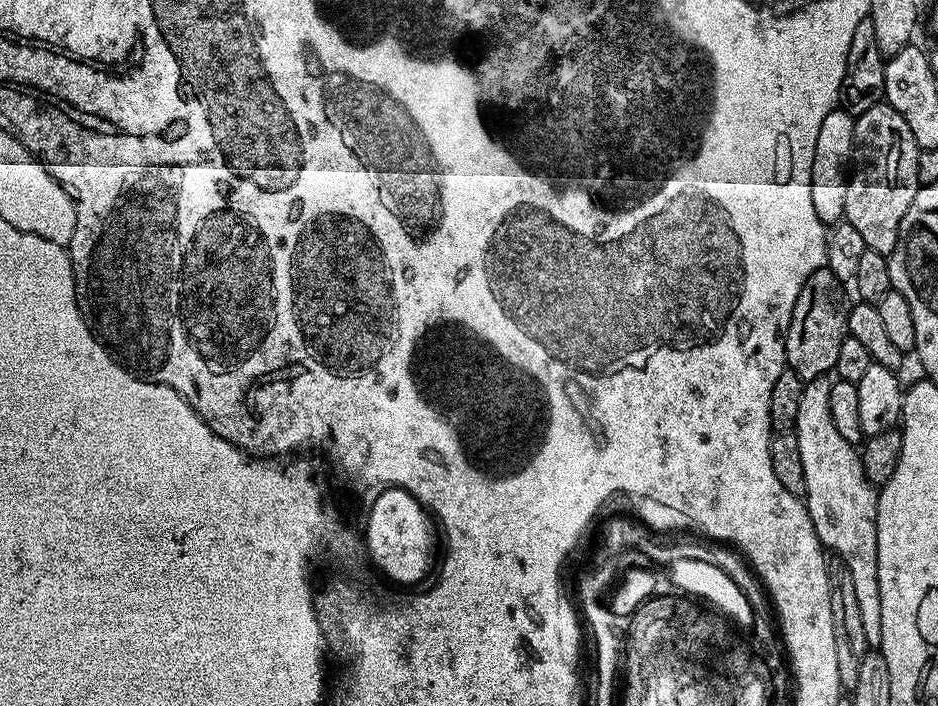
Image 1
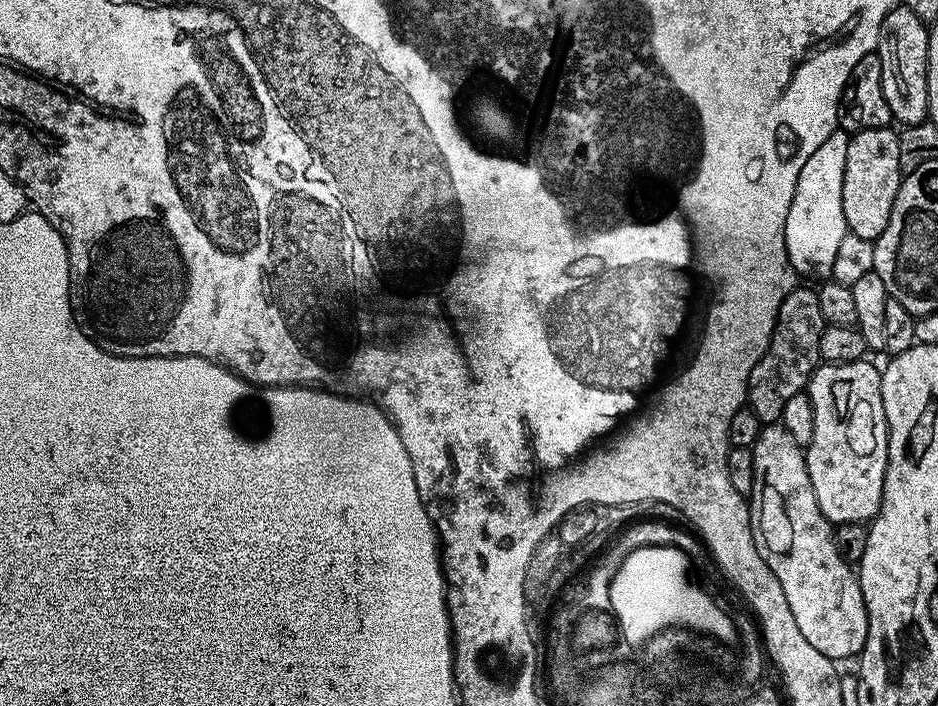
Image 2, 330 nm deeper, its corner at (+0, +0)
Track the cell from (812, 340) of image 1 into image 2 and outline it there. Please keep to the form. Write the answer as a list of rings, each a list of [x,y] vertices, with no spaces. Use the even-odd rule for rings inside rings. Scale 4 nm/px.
[[[803,286],[792,288],[780,303],[768,349],[750,370],[746,404],[759,417],[761,425],[777,423],[786,402],[790,402],[794,394],[807,389],[808,379],[821,363],[820,343],[824,327],[822,306],[818,306],[818,291]]]

